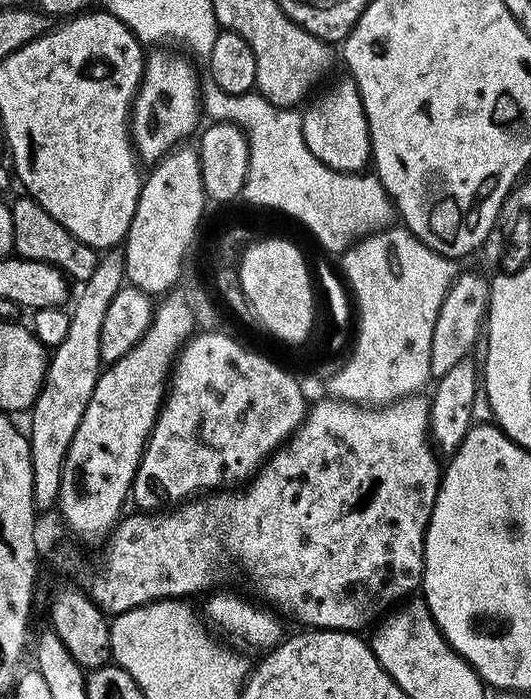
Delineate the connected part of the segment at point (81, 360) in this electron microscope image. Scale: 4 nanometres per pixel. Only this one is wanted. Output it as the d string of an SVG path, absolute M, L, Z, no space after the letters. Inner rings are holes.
M108 250L103 253L100 265L92 272L88 280L88 289L80 296L80 301L70 308L72 321L70 330L66 330L66 338L51 353L52 361L48 364L48 373L44 376L44 385L36 396L36 405L32 408L32 432L30 431L30 443L32 445L32 469L34 470L34 502L37 509L55 509L56 499L60 489L60 479L64 469L64 455L68 453L68 447L72 441L72 432L78 426L78 422L84 413L90 394L96 385L96 379L102 371L100 359L100 331L102 322L106 318L106 310L110 310L110 302L122 287L122 260L115 251Z

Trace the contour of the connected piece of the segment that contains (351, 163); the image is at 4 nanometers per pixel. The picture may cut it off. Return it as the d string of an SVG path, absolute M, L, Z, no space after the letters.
M344 74L341 80L336 80L308 109L303 109L303 120L301 122L301 138L308 152L318 162L324 164L334 171L355 172L363 169L366 164L366 157L369 155L368 147L368 123L364 118L364 111L360 102L360 95L356 89L356 83L352 77Z

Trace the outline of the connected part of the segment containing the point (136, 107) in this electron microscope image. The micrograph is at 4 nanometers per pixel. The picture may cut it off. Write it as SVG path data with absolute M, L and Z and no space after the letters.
M168 50L147 53L144 76L130 109L130 144L141 161L155 162L162 159L181 142L187 141L184 139L192 131L197 131L200 100L196 97L196 74L183 59L187 60L183 55Z

